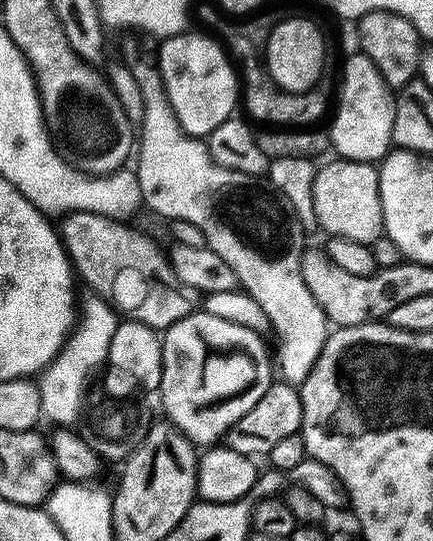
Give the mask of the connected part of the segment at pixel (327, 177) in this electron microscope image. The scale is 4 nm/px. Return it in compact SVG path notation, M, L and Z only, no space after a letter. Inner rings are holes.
M335 160L317 169L314 180L314 212L319 229L333 238L345 238L371 246L374 240L385 237L384 213L380 199L380 171L370 162L350 162Z

